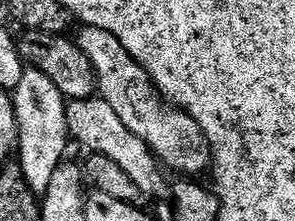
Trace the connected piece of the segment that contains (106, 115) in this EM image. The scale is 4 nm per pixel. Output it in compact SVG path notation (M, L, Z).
M96 95L89 99L70 102L67 106L67 132L74 144L76 141L77 144L87 148L88 154L104 156L117 163L140 188L144 198L168 196L169 181L163 178L164 170L155 154L144 141L133 135L133 131L129 131L129 127L125 127L125 123L121 123L113 107L109 107L109 103L105 103L102 97Z

